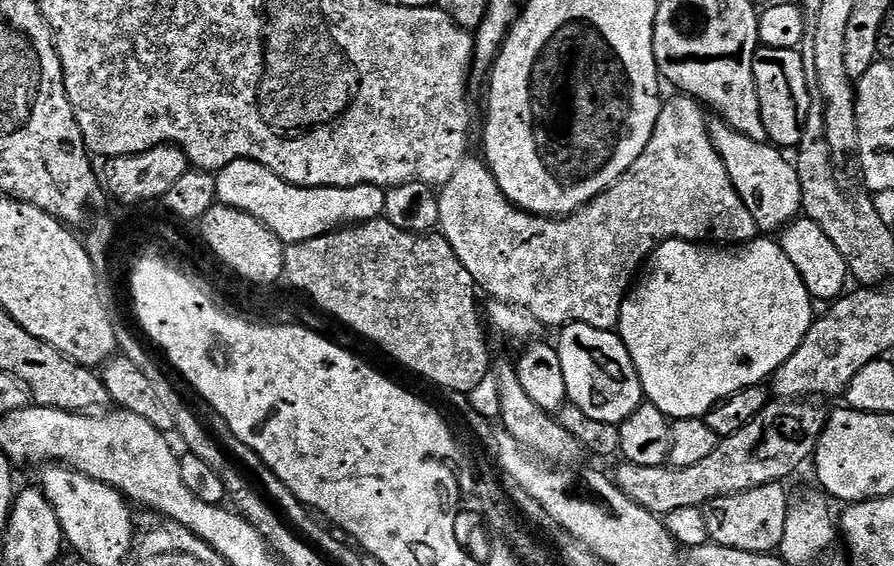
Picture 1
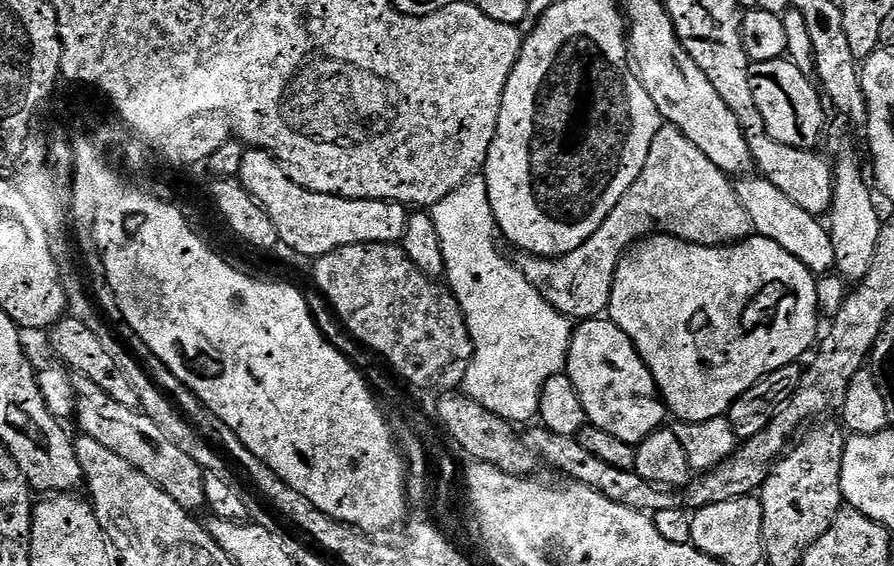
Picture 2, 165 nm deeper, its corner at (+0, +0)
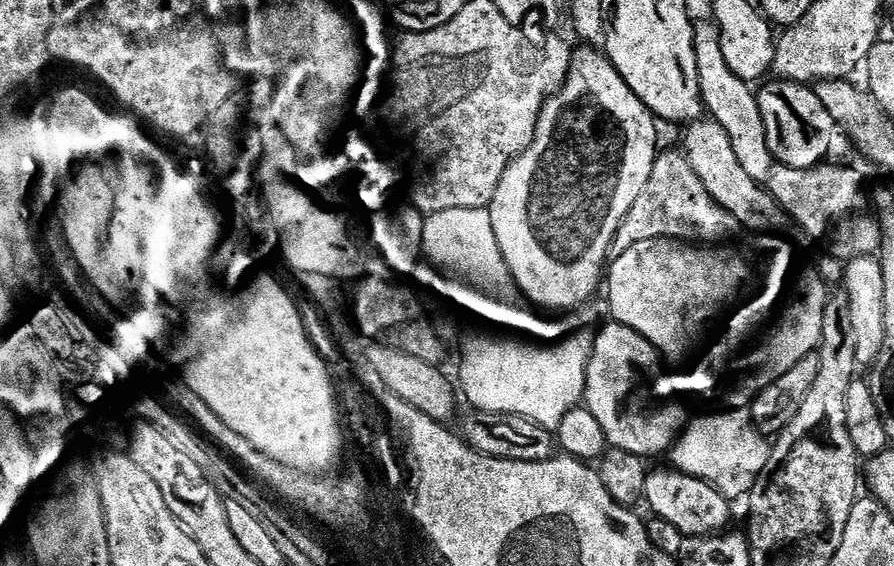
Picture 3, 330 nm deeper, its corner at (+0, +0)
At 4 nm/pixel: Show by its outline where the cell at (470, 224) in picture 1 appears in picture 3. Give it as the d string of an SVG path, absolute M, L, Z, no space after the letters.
M661 151L654 162L654 170L650 170L650 182L646 182L646 190L642 190L638 202L630 206L630 214L626 214L622 226L618 228L611 255L617 257L626 254L630 246L647 240L671 238L685 242L724 242L727 236L741 231L741 228L734 214L714 202L706 186L702 186L702 178L694 174L694 166L690 166L683 151Z

